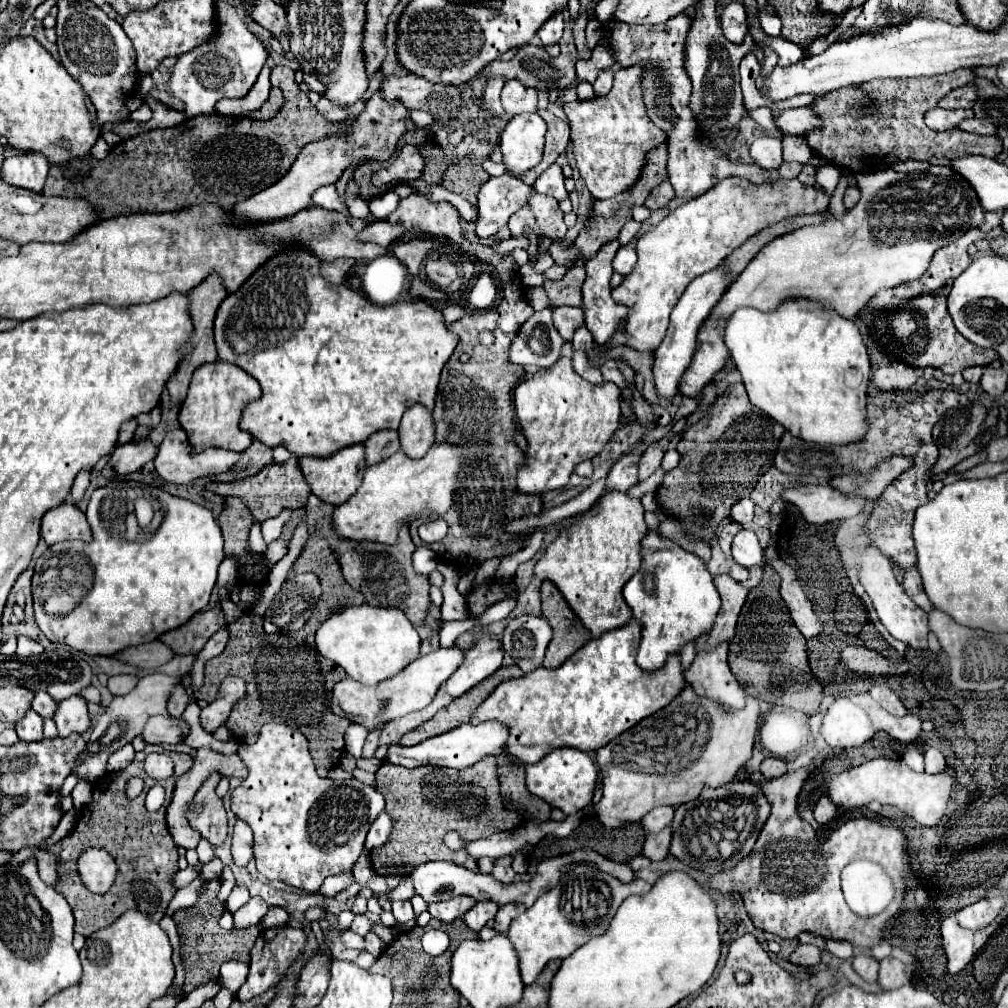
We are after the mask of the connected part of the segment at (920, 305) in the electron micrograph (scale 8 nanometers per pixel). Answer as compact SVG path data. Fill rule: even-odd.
M941 289L937 293L917 295L913 301L903 301L895 309L875 309L867 305L861 311L861 319L867 323L871 337L883 351L899 359L905 365L911 367L935 367L941 369L947 375L961 373L967 367L985 367L991 361L999 359L995 349L983 349L975 347L973 343L967 343L967 339L961 339L961 335L955 331L955 325L947 311L947 289Z

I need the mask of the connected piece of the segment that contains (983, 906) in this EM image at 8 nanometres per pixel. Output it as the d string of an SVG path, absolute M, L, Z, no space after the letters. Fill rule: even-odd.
M1005 895L995 897L995 899L983 899L983 901L975 903L975 905L969 905L965 909L957 911L957 921L965 929L981 931L999 915L999 911L1005 907L1005 903L1007 903Z

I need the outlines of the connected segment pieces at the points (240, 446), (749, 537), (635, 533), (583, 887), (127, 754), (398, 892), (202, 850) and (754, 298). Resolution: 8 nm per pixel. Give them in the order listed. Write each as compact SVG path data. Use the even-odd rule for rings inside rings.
M221 359L201 365L191 379L189 393L179 411L179 423L193 443L193 449L199 453L209 447L221 447L237 453L245 451L253 443L253 437L239 429L239 419L245 403L259 395L259 383L241 367Z
M741 529L735 535L731 553L733 553L733 559L741 567L751 567L751 565L757 565L759 561L763 561L763 549L759 545L757 535L751 529Z
M609 491L597 501L593 513L583 513L573 527L563 529L535 565L535 577L549 579L559 587L569 607L591 633L591 639L621 629L633 619L621 591L641 567L641 541L649 533L643 513L639 499Z
M577 865L573 871L565 873L561 883L541 895L533 907L529 907L523 915L511 923L507 937L511 939L517 955L519 955L519 971L525 985L531 985L537 975L543 971L547 961L565 959L575 949L585 945L591 937L603 935L617 913L619 905L631 895L645 895L651 891L647 881L635 879L631 883L617 883L611 875L597 871L591 865Z
M129 743L129 745L123 745L119 751L115 751L115 753L109 757L109 761L107 761L107 771L117 771L119 767L127 767L127 765L133 761L133 757L135 757L133 745L131 745L131 743Z
M403 877L401 883L399 883L395 889L391 889L391 891L385 893L385 897L387 897L389 901L403 901L403 899L411 899L411 897L413 897L413 885L411 885L411 879Z
M205 839L199 841L199 847L197 847L197 853L199 853L199 859L201 863L209 863L211 859L215 859L215 853L213 853L213 845Z
M929 165L925 171L911 173L881 169L857 173L855 179L861 199L843 219L829 217L819 225L777 237L729 285L697 333L695 355L679 379L681 395L695 397L731 359L723 335L727 321L739 307L775 311L783 301L801 297L819 301L841 317L855 317L879 291L919 279L937 249L983 221L975 191L951 167Z

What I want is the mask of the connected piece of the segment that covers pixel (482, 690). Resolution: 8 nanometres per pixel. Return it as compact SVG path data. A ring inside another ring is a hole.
M509 665L509 667L501 667L499 671L495 671L495 675L487 677L485 681L477 683L471 691L467 691L465 695L457 697L451 701L451 705L447 705L445 709L441 709L439 713L435 713L435 717L431 717L429 721L425 721L423 725L419 725L417 729L409 731L407 735L403 735L403 739L399 741L401 745L415 745L421 743L425 739L431 739L435 735L441 735L461 723L467 723L469 717L473 715L475 707L479 707L479 703L483 703L493 689L505 681L505 679L513 679L513 677L521 677L523 671L517 665Z

